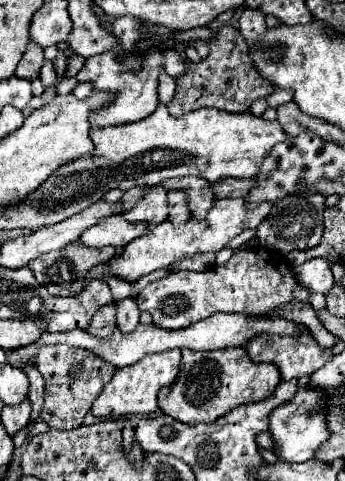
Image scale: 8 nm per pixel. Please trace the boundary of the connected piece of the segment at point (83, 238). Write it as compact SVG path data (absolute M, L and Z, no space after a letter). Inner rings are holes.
M122 215L104 217L100 223L92 225L84 235L80 235L80 243L88 247L126 247L132 239L148 233L148 223L130 223Z

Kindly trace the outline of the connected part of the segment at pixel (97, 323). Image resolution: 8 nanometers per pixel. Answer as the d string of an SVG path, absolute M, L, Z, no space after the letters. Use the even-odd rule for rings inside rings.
M104 305L104 307L100 307L100 309L94 313L94 317L92 317L92 321L90 321L90 325L88 325L86 331L88 331L90 335L108 339L108 335L112 335L114 327L116 327L114 307L112 307L112 305Z

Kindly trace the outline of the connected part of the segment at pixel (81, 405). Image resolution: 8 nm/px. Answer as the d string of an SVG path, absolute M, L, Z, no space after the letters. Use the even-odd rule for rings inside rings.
M46 347L38 353L36 367L46 383L40 419L46 421L50 427L64 429L82 425L84 415L90 411L94 399L100 395L102 387L112 379L116 371L112 363L104 363L104 359L80 347Z

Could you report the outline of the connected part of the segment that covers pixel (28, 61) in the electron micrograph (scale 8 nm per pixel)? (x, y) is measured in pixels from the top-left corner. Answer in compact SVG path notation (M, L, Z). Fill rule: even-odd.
M30 43L28 49L24 51L20 63L18 63L16 75L18 75L18 77L24 77L24 79L34 79L34 77L38 77L38 75L40 75L42 61L44 61L44 49L42 49L38 43Z

